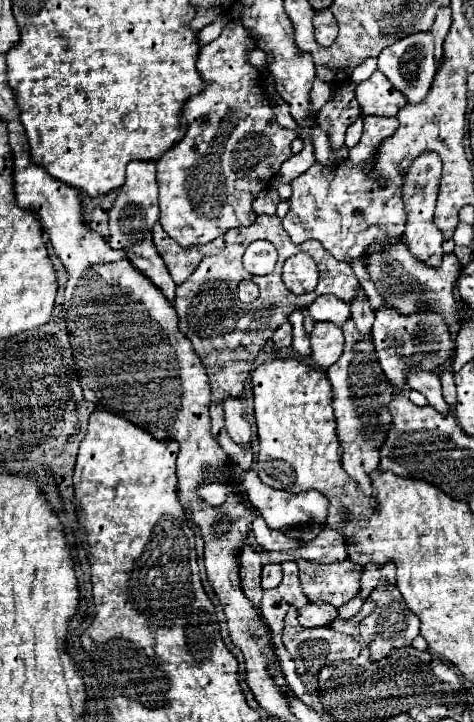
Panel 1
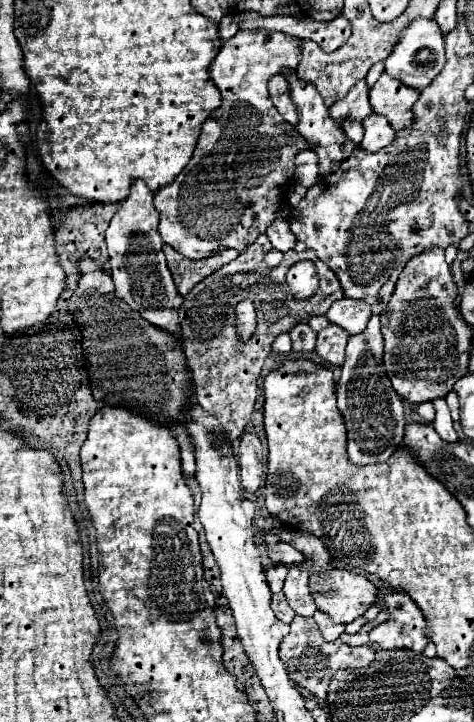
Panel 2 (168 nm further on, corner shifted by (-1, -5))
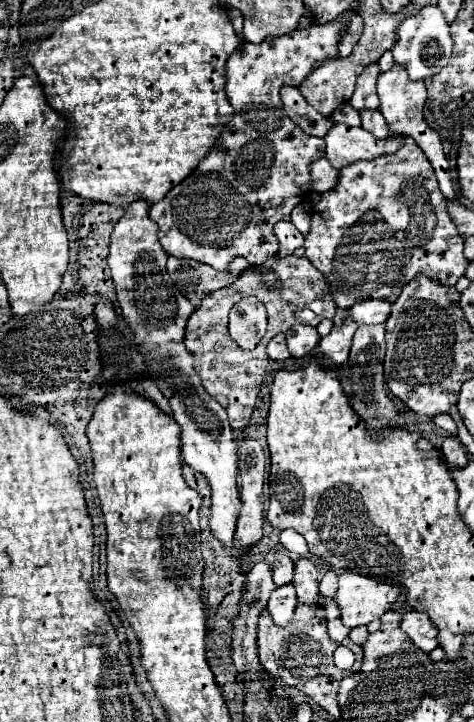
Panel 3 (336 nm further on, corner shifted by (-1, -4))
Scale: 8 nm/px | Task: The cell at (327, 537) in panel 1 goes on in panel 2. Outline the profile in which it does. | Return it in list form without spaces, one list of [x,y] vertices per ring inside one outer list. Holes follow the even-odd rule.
[[[279,542],[279,544],[273,544],[273,546],[267,546],[267,556],[271,558],[271,562],[285,564],[285,566],[309,564],[309,560],[287,542]]]

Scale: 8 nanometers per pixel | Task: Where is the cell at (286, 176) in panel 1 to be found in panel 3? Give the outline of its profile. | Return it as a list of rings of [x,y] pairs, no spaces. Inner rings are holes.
[[[335,125],[325,135],[327,141],[327,159],[335,169],[343,169],[345,165],[351,165],[361,159],[373,159],[391,155],[403,145],[403,137],[399,133],[389,133],[385,139],[375,139],[371,133],[367,133],[363,127],[347,127],[347,125]]]

